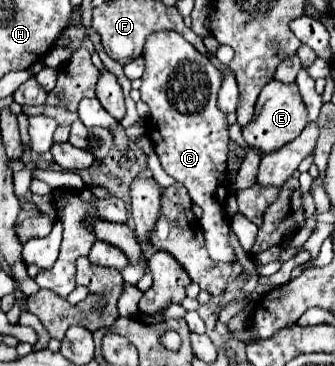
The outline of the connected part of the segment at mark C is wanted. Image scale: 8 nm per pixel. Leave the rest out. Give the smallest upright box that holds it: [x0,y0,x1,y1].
[139,30,235,262]

